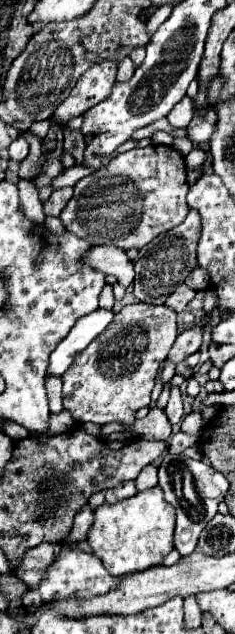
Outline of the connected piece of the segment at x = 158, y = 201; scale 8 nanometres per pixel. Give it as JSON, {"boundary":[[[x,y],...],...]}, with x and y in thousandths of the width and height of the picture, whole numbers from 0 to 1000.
{"boundary":[[[626,229],[515,241],[438,267],[353,279],[251,345],[294,368],[379,380],[379,386],[481,386],[532,396],[600,393],[796,342],[796,301],[779,244],[711,229]]]}

